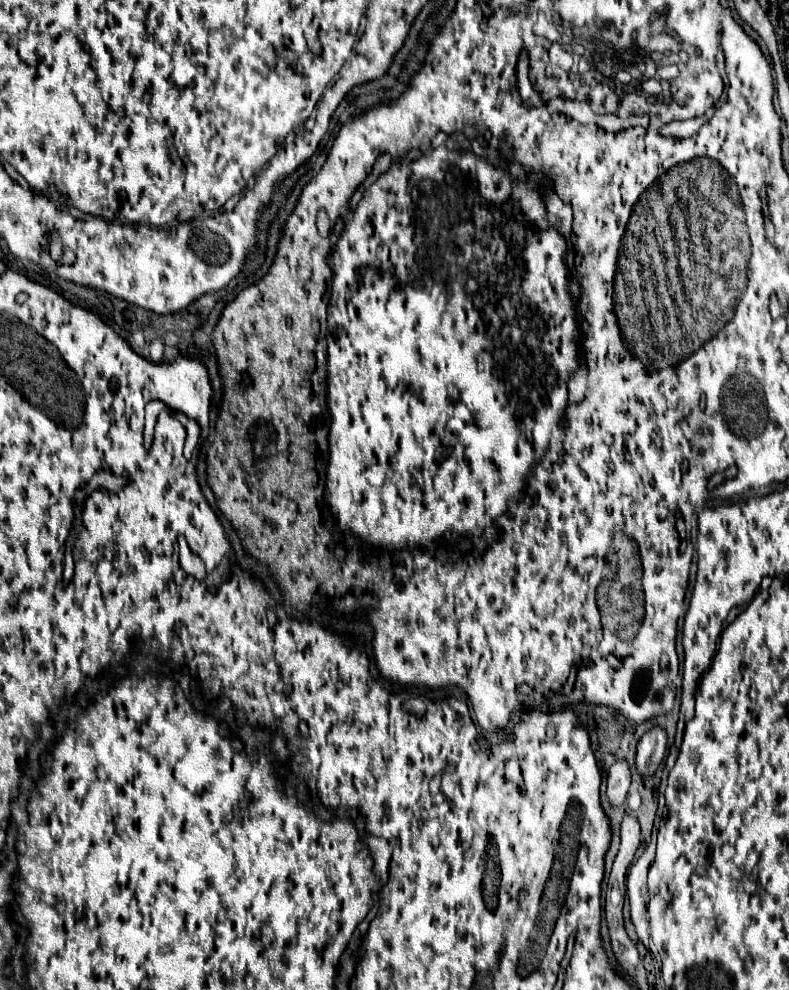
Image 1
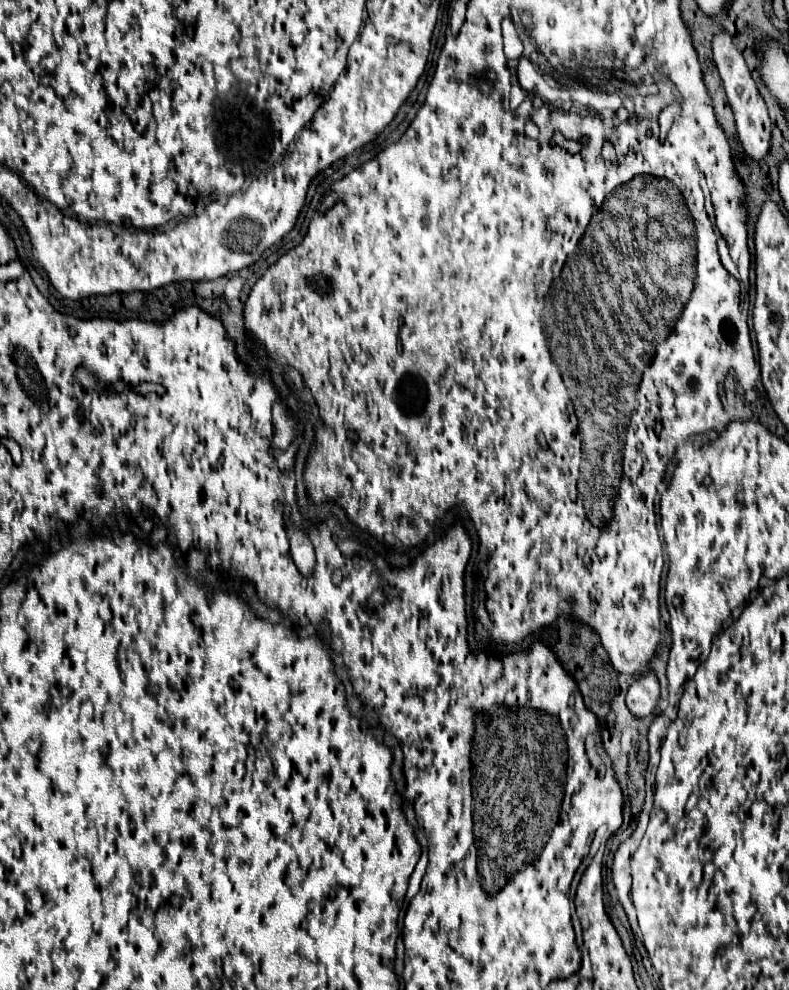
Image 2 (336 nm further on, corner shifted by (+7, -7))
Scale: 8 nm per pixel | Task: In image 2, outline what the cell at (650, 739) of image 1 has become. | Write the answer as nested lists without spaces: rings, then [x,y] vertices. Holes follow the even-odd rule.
[[[645,673],[629,687],[627,707],[637,719],[645,719],[647,715],[653,715],[657,703],[659,703],[659,681],[653,673]]]

